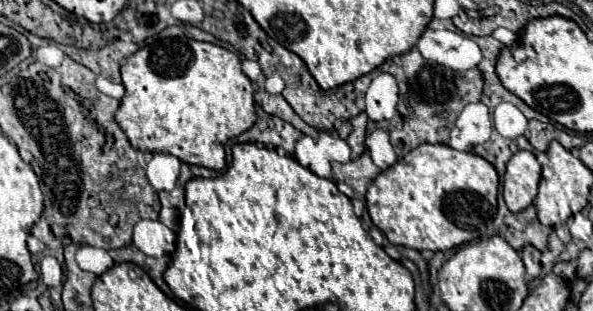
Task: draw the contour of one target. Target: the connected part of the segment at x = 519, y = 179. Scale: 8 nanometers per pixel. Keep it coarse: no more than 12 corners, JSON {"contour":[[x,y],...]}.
{"contour":[[528,150],[506,164],[504,200],[510,212],[532,204],[540,164]]}

